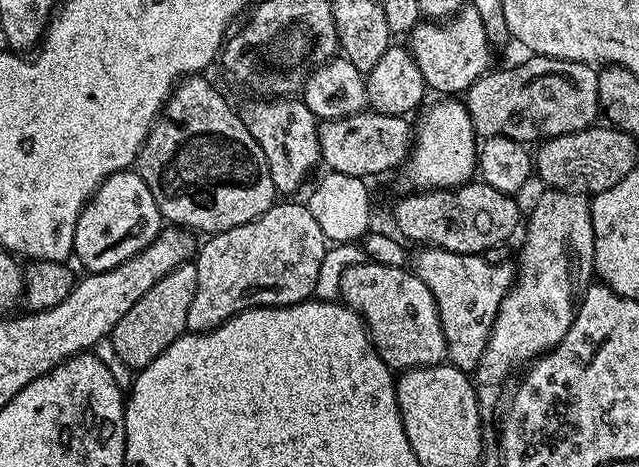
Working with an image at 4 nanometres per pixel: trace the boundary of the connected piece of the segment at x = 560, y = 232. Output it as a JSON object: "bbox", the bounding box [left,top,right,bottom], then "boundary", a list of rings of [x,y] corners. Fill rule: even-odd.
{"bbox":[473,188,595,410],"boundary":[[[548,188],[547,193],[543,193],[535,201],[535,206],[531,209],[531,218],[526,218],[525,229],[527,225],[527,234],[523,237],[523,250],[519,253],[519,265],[517,264],[517,272],[511,289],[505,295],[505,299],[501,303],[501,307],[497,311],[497,319],[493,323],[493,331],[489,335],[489,343],[485,347],[485,351],[479,360],[479,368],[474,374],[473,380],[477,386],[479,395],[479,404],[484,410],[491,409],[499,401],[499,384],[514,371],[518,365],[526,366],[528,363],[534,362],[543,356],[549,349],[555,349],[561,343],[561,339],[565,337],[565,331],[569,329],[575,318],[577,302],[580,300],[581,294],[587,288],[595,273],[595,236],[593,235],[593,223],[591,222],[591,207],[588,198],[581,193],[569,193],[565,189]]]}

